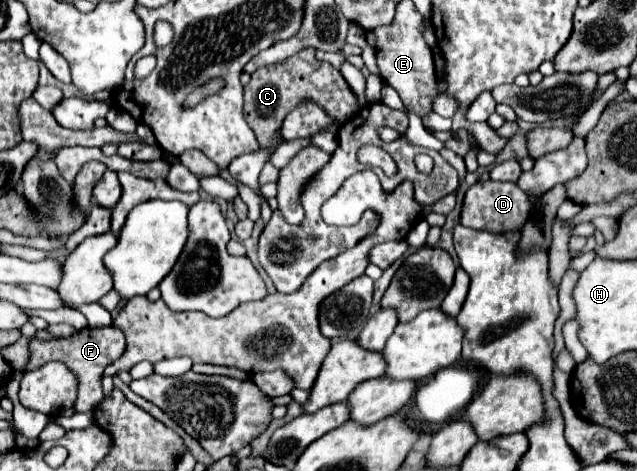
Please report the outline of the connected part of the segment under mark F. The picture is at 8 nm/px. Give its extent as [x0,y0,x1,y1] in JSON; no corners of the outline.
[24,325,126,413]

